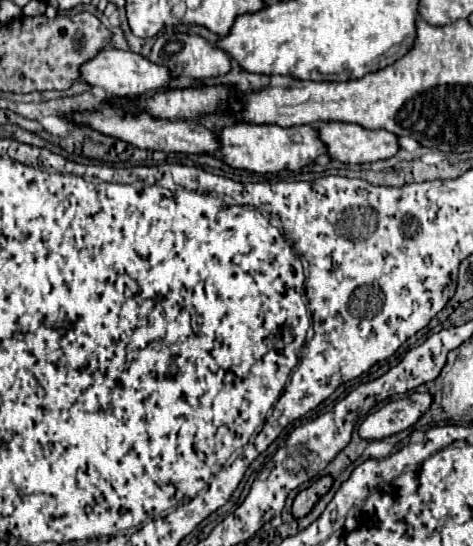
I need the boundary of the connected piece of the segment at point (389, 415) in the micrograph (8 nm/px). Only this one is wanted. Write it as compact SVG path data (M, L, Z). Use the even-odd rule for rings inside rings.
M408 394L400 400L392 400L366 416L366 420L360 424L360 436L364 440L382 440L406 430L428 410L430 404L430 394Z

